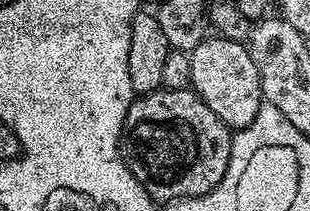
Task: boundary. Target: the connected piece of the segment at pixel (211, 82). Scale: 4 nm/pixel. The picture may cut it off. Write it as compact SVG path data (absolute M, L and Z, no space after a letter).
M210 35L190 52L190 58L192 88L200 100L208 103L208 107L212 107L212 111L216 111L218 118L229 125L231 130L248 127L264 104L260 75L249 48L241 41Z

